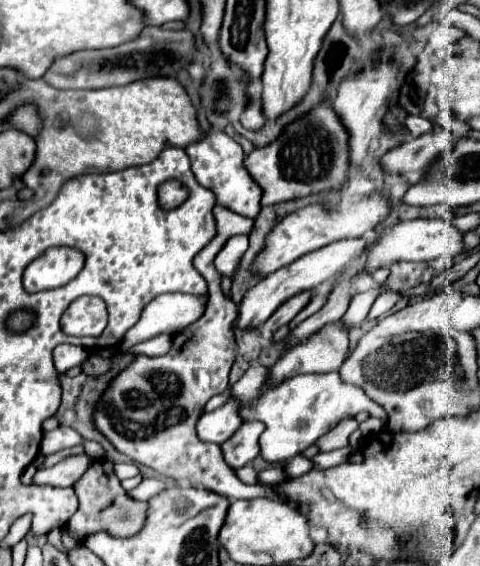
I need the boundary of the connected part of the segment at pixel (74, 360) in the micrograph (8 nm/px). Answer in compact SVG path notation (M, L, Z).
M61 344L53 351L53 361L59 373L69 371L71 367L81 365L87 359L87 351L81 346L71 344Z

